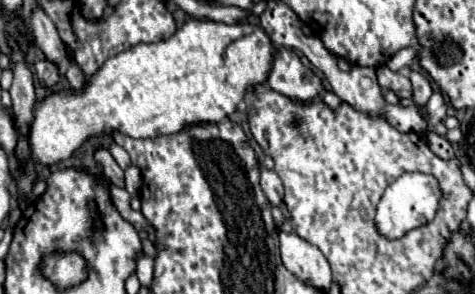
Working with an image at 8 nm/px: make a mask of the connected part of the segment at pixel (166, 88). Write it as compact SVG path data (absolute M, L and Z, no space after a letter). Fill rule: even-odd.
M189 20L169 40L157 44L137 44L113 58L89 78L79 92L57 92L35 106L35 120L29 132L33 160L51 166L69 158L89 136L111 134L119 130L131 138L155 138L175 134L197 122L219 122L233 114L247 92L267 82L277 48L261 26L255 24L223 24L213 20Z

